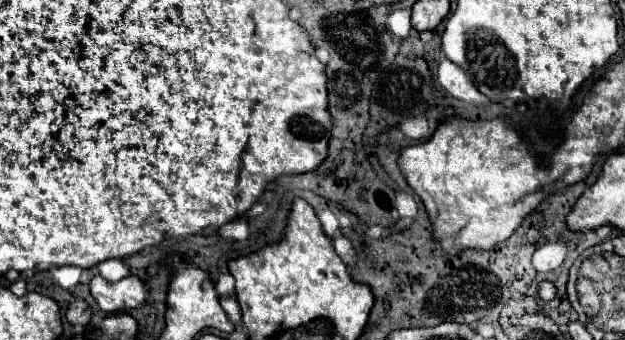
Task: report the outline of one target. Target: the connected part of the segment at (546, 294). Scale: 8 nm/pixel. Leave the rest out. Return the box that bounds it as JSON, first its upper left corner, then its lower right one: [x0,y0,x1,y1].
[538,281,558,303]

